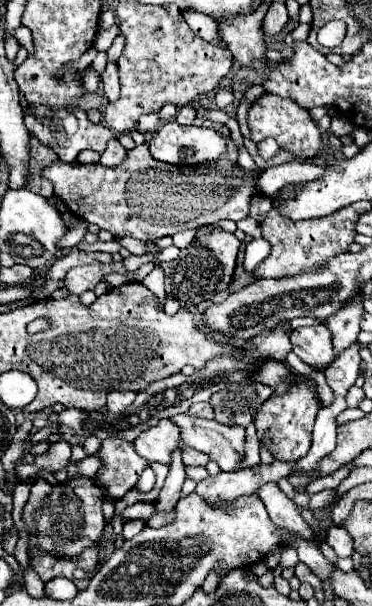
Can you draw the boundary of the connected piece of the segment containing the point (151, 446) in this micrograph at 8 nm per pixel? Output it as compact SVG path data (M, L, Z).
M163 418L157 426L145 430L133 444L137 454L141 454L147 462L171 464L173 450L179 448L181 430L169 418Z

